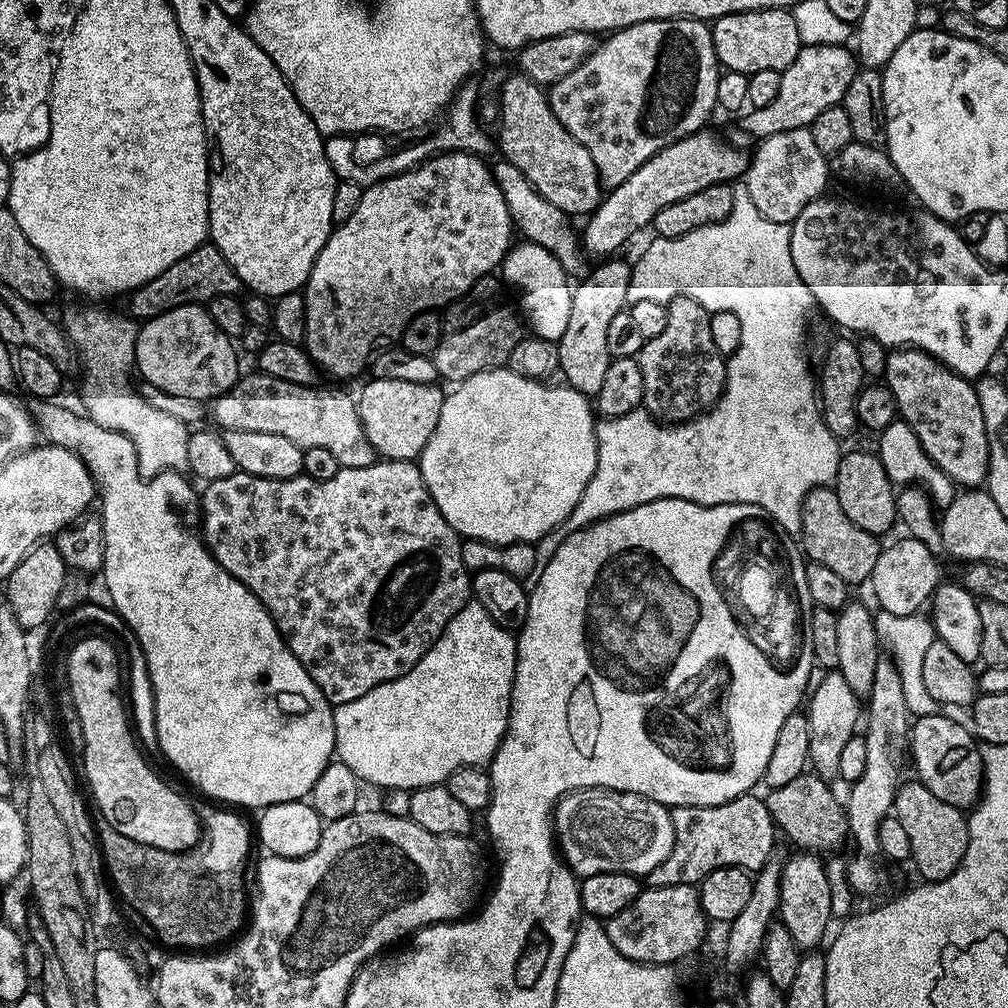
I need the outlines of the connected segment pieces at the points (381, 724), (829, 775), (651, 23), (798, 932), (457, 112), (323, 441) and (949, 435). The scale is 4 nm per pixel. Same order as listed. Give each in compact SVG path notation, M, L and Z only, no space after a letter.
M469 599L467 604L462 606L454 618L450 618L448 625L442 630L435 644L419 660L412 669L398 678L394 678L385 684L374 686L362 698L354 698L354 702L335 705L332 717L334 718L334 734L336 735L335 755L339 763L350 766L350 770L355 774L356 779L365 785L377 784L380 790L390 788L421 788L422 786L434 786L435 784L444 784L454 770L465 768L466 766L484 766L491 761L492 755L498 750L502 738L508 729L508 715L510 714L510 702L512 701L512 683L516 677L516 636L509 629L498 626L490 614L486 614L484 607L477 600Z
M838 670L829 671L820 680L820 685L813 687L806 704L806 715L810 726L810 764L817 776L829 782L838 777L838 761L842 746L857 731L856 719L862 716L861 697L854 694L846 678Z
M677 18L675 20L643 20L637 24L629 24L626 28L618 28L615 32L605 35L597 43L596 49L587 56L578 67L566 74L558 83L551 85L547 89L546 95L548 105L554 110L554 114L574 134L586 150L594 158L594 166L599 170L601 177L612 179L612 182L625 180L638 166L642 166L656 152L660 152L668 144L681 140L683 136L690 136L693 132L699 132L705 127L704 124L712 116L712 111L717 111L716 95L718 94L718 78L722 71L721 65L716 58L716 51L712 45L712 30L705 21L693 20L691 18Z
M800 850L788 861L783 861L780 869L779 923L790 930L794 942L802 950L816 950L821 947L828 923L832 920L832 880L824 869L819 855L808 850Z
M465 82L456 89L456 95L452 97L446 108L448 121L444 128L440 128L429 140L421 144L391 144L391 139L380 134L356 134L343 136L329 136L324 142L324 153L330 162L330 166L336 172L341 181L367 186L377 184L379 180L387 180L389 176L397 176L400 172L407 172L417 162L431 157L433 154L443 154L449 150L457 152L471 152L473 154L485 154L493 151L494 140L484 133L480 125L480 116L476 113L476 103L480 100L480 92L472 85Z
M263 374L241 375L236 385L226 394L217 396L210 404L210 420L217 429L255 430L261 434L279 434L290 438L298 447L322 446L338 458L341 468L361 468L376 463L378 457L374 446L362 430L356 400L344 392L331 392L328 388L316 388L306 384L282 382Z
M911 346L889 351L883 383L894 394L899 419L912 427L928 457L961 489L975 489L988 478L988 430L973 381L951 372L929 352Z

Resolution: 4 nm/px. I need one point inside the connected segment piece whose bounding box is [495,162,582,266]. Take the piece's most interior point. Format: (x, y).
(537, 219)

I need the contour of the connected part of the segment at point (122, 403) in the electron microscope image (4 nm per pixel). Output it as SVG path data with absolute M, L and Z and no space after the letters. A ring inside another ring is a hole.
M80 308L69 314L66 335L79 359L80 356L84 359L80 396L84 399L83 411L88 419L111 432L126 434L126 438L134 442L138 474L143 480L152 480L163 472L183 473L188 466L189 425L150 406L135 387L128 385L128 371L133 371L136 358L137 321L124 314L103 312L100 308Z

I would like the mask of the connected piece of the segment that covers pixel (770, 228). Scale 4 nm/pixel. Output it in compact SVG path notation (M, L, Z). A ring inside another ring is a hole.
M743 186L737 188L737 192L732 196L732 209L729 210L728 217L721 224L719 222L701 224L700 227L690 230L690 234L679 236L673 240L652 238L648 249L637 260L634 260L630 274L630 286L626 286L626 298L629 305L634 302L662 302L668 305L674 298L685 296L686 298L694 298L694 302L698 302L708 309L709 313L738 314L738 322L742 322L742 346L738 346L736 353L727 361L728 377L724 383L724 392L713 408L709 408L707 412L701 412L693 420L685 420L682 424L665 424L643 410L601 419L596 426L596 469L594 474L590 478L578 506L574 506L574 510L570 510L570 514L560 523L560 527L550 530L541 540L535 541L537 569L544 568L546 562L550 562L550 558L554 558L554 550L558 550L558 546L562 546L564 539L580 528L584 528L596 520L604 520L608 516L630 510L634 506L642 506L646 502L654 502L662 498L682 498L695 504L707 505L753 504L764 508L793 538L796 538L799 537L802 530L802 504L810 494L810 490L823 488L835 481L838 474L838 462L842 455L841 441L826 426L818 399L818 380L814 375L814 368L808 365L808 352L804 349L808 344L808 319L812 316L812 308L814 312L814 301L810 290L794 270L794 262L790 254L792 229L787 224L770 222L770 218L763 216L758 210L758 206L754 206L747 188Z

